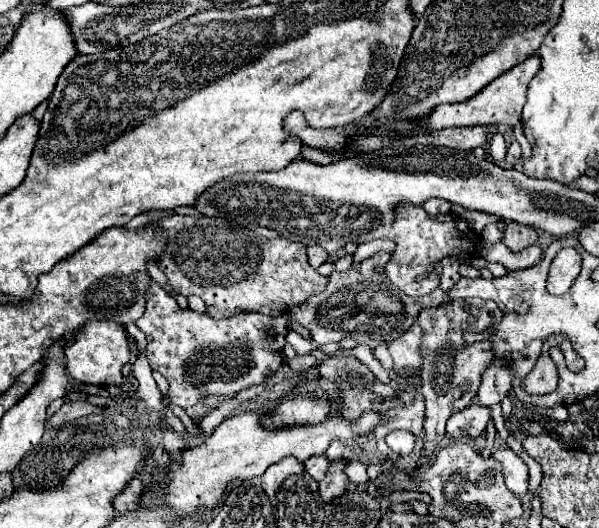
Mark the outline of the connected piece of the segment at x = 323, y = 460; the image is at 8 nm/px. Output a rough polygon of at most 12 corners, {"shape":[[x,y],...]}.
{"shape":[[312,456],[304,462],[316,482],[324,478],[330,460],[326,456]]}

